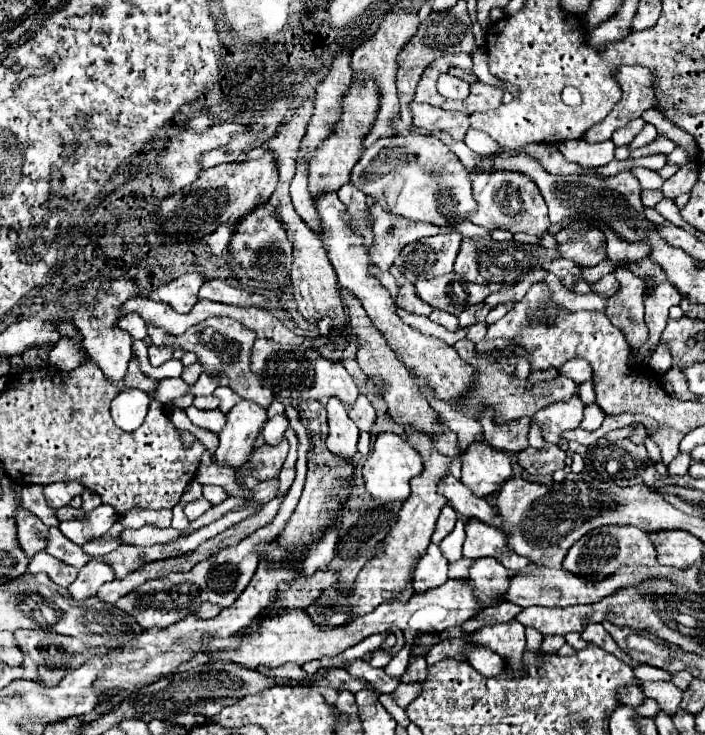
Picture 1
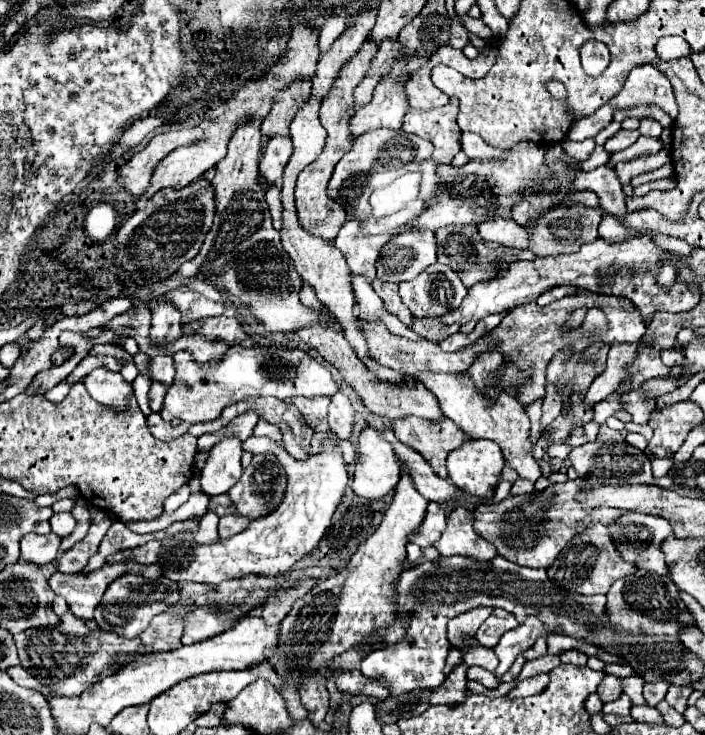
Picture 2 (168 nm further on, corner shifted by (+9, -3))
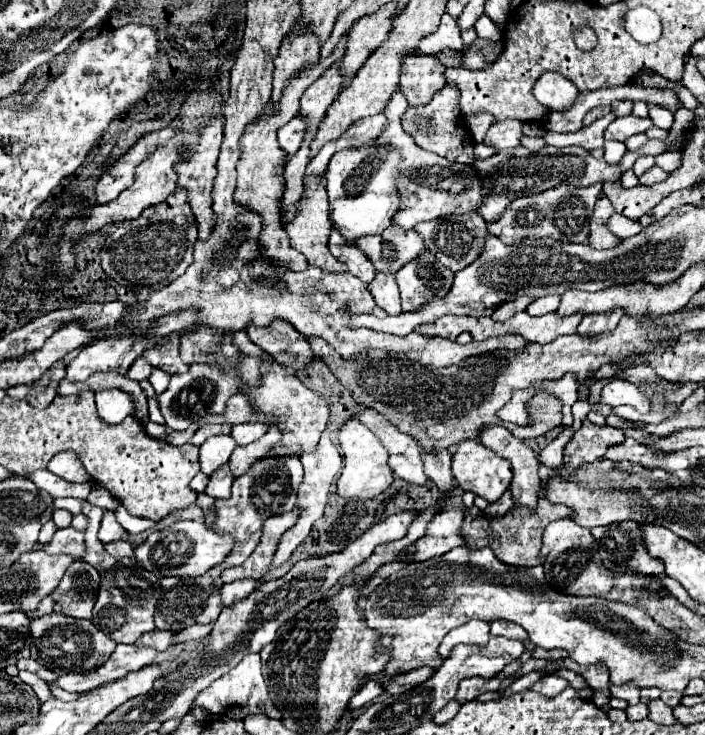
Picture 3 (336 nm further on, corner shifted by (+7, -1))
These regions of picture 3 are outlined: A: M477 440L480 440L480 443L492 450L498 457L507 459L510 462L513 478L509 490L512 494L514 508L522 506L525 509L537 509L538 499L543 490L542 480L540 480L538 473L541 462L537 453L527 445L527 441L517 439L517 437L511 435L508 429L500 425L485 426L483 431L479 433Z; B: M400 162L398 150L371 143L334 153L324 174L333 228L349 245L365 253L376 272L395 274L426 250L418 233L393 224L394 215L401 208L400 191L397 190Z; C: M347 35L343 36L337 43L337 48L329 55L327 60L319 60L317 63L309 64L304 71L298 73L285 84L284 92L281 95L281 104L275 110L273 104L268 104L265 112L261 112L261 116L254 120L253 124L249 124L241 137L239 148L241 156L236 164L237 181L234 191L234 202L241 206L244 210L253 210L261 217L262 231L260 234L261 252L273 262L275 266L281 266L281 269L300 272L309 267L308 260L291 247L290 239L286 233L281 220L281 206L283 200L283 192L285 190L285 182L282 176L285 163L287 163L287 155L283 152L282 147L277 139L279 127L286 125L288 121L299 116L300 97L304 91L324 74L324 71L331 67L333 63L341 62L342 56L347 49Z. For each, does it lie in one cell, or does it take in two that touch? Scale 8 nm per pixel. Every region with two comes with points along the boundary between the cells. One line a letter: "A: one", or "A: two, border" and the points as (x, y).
A: one
B: two, border (392, 224), (378, 234), (362, 236), (349, 242)
C: one

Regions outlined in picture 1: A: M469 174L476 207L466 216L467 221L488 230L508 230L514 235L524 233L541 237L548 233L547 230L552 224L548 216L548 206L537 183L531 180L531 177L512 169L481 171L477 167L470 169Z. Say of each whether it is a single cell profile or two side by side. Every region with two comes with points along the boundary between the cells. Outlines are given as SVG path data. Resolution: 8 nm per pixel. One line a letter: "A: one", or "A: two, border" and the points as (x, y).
A: one

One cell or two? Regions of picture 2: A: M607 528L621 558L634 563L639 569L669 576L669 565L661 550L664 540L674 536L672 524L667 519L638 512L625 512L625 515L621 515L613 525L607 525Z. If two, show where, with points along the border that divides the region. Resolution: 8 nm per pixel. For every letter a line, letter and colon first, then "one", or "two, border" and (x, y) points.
A: one

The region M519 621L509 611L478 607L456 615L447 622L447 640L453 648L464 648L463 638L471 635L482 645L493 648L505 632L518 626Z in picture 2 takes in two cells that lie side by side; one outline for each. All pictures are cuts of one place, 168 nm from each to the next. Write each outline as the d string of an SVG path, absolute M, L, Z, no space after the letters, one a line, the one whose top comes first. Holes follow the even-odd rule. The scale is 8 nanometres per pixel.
M478 607L456 615L447 622L447 640L453 648L464 648L463 638L476 636L478 628L492 614L493 608Z
M493 608L492 614L478 628L475 639L482 645L493 648L505 632L516 628L518 624L519 621L513 613L504 609Z

